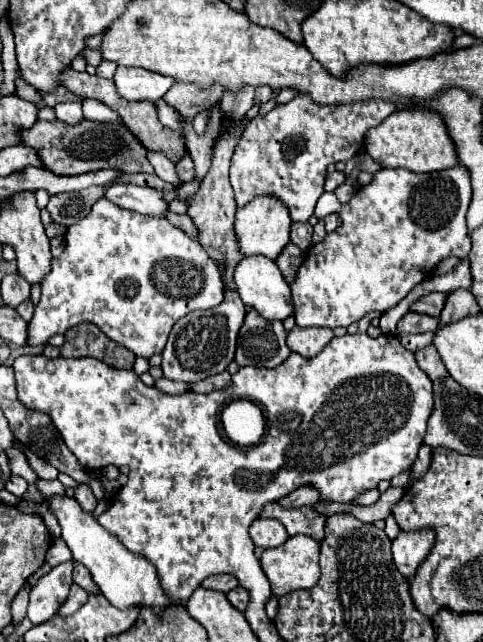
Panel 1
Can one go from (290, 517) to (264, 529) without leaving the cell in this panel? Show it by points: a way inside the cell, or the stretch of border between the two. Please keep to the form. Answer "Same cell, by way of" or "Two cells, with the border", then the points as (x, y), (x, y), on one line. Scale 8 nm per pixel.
Two cells, with the border (260, 517), (278, 520), (279, 522), (281, 522), (281, 524), (283, 524), (285, 530), (287, 530), (290, 537)

